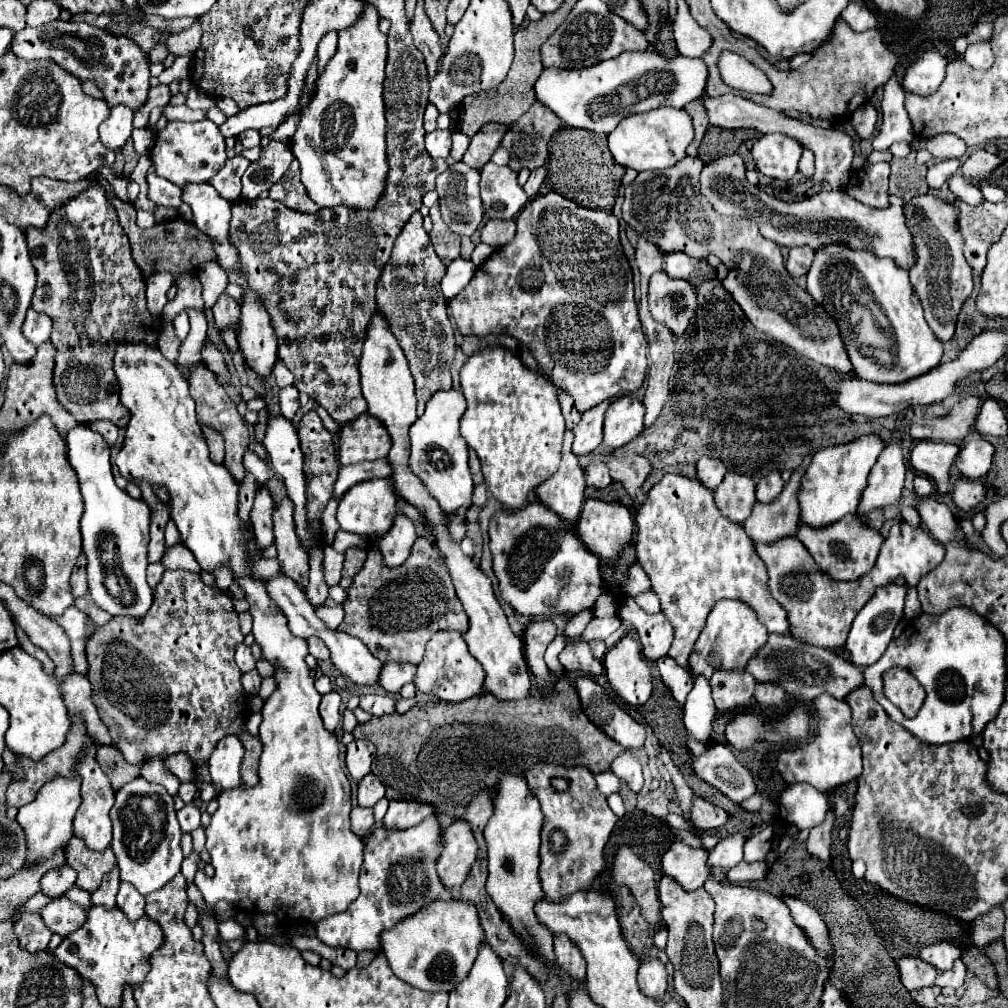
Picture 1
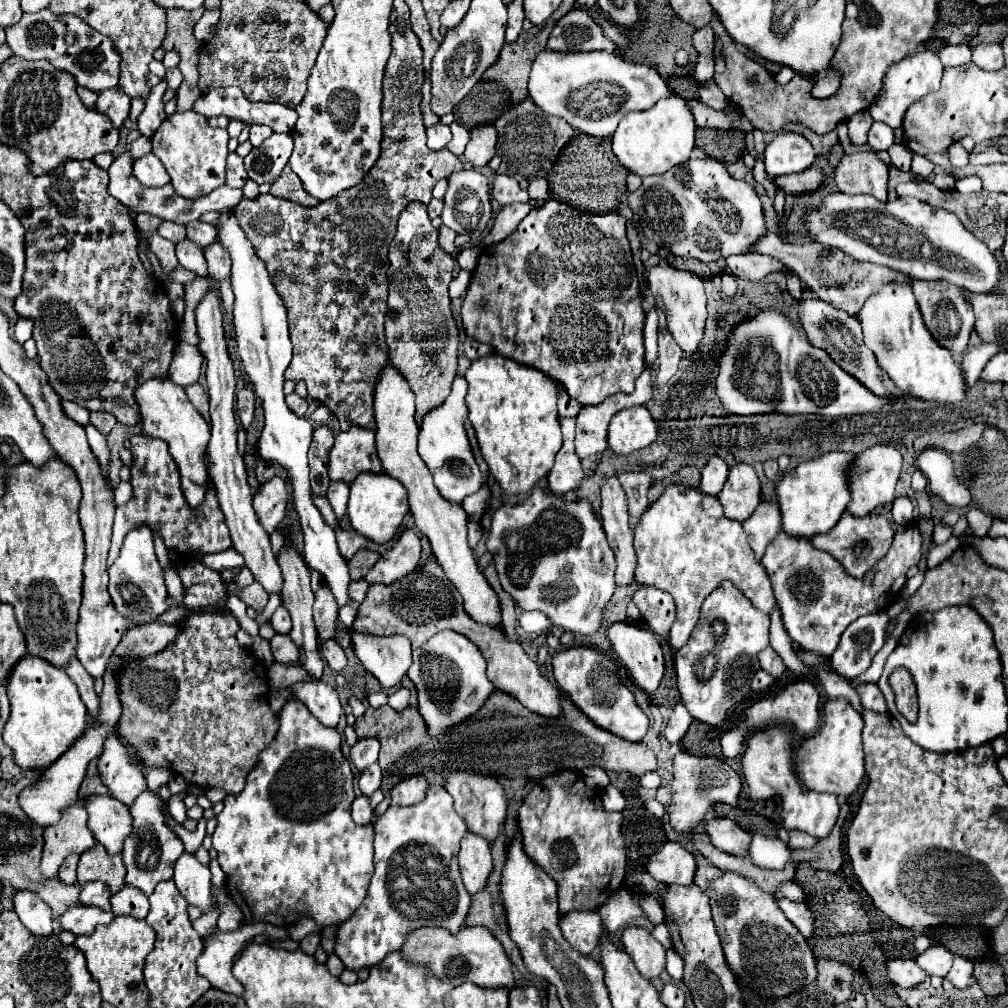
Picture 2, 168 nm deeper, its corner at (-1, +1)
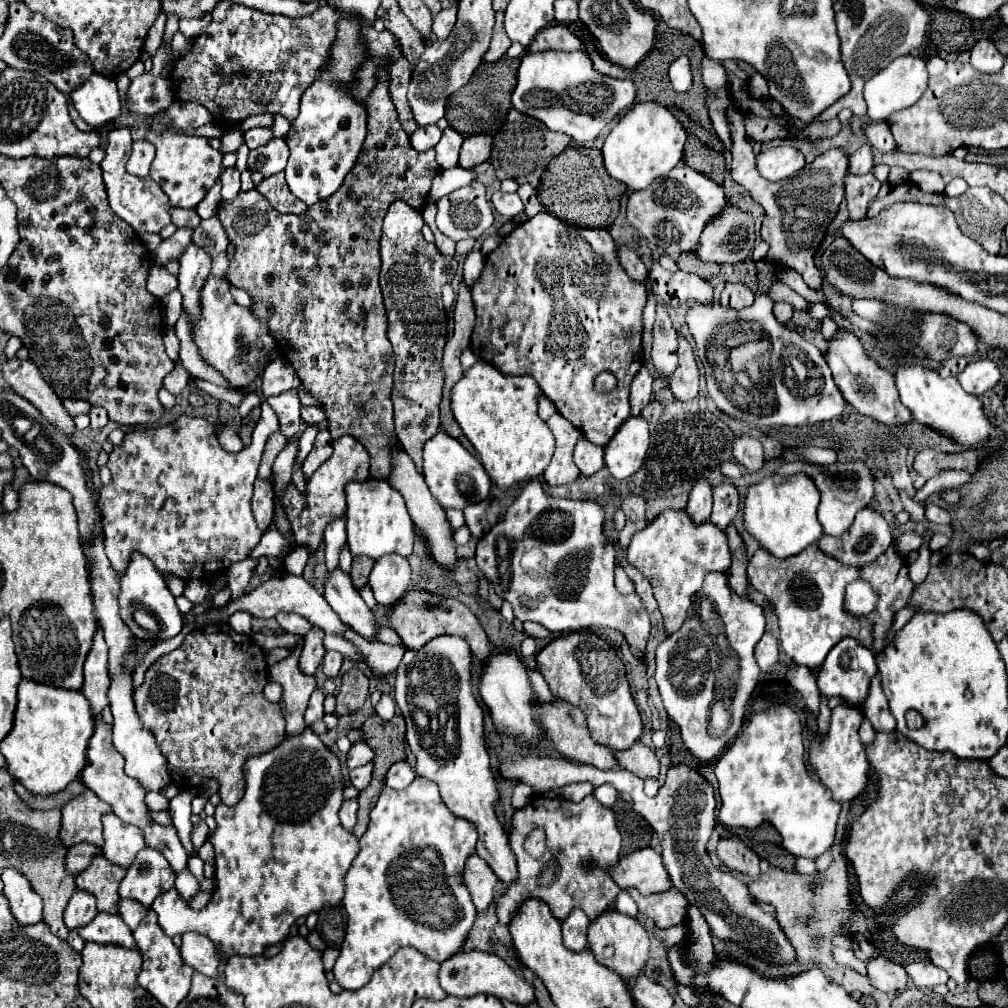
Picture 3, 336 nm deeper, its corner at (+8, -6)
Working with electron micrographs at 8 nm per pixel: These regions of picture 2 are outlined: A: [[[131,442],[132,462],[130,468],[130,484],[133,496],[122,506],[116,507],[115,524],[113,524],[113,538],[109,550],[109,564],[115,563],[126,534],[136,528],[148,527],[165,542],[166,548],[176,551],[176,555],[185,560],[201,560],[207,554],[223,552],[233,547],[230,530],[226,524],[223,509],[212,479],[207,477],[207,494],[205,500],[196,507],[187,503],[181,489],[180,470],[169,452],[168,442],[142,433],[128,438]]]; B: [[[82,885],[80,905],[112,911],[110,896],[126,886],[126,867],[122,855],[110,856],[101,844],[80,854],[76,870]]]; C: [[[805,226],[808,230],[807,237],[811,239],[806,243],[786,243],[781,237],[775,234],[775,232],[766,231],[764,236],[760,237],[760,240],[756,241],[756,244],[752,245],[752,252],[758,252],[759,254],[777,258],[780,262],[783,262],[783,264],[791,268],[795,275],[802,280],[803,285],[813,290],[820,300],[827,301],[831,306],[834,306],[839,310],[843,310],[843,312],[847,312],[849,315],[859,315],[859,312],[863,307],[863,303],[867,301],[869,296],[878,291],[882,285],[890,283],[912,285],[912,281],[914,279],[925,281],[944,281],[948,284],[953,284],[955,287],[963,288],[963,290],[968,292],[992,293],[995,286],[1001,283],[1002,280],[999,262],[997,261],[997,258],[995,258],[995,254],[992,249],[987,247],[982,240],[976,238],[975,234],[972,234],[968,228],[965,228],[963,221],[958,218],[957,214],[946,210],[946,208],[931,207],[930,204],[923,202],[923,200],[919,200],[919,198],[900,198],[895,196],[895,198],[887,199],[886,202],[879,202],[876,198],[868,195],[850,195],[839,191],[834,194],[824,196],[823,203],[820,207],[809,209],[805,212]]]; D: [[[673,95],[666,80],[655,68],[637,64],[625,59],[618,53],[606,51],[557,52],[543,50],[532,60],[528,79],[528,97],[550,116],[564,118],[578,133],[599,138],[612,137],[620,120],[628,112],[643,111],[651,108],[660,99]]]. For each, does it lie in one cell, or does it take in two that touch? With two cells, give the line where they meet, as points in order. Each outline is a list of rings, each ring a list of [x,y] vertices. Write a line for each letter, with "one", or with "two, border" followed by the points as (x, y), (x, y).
A: one
B: two, border (82, 885), (86, 881), (99, 880), (106, 885), (112, 894)
C: two, border (811, 240), (838, 247), (856, 259), (868, 260), (893, 267), (913, 279)
D: one

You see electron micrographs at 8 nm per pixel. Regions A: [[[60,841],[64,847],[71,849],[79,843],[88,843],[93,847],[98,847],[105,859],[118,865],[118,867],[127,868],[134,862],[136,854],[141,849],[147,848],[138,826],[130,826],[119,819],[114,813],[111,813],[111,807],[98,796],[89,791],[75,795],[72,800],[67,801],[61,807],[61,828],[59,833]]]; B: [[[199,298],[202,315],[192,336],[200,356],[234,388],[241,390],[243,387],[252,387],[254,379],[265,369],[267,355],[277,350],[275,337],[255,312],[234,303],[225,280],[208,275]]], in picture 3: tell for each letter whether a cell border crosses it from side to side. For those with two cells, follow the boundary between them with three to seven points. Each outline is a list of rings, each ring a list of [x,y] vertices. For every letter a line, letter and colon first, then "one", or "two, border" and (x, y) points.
A: two, border (110, 812), (106, 812), (100, 818), (103, 841), (99, 847)
B: one

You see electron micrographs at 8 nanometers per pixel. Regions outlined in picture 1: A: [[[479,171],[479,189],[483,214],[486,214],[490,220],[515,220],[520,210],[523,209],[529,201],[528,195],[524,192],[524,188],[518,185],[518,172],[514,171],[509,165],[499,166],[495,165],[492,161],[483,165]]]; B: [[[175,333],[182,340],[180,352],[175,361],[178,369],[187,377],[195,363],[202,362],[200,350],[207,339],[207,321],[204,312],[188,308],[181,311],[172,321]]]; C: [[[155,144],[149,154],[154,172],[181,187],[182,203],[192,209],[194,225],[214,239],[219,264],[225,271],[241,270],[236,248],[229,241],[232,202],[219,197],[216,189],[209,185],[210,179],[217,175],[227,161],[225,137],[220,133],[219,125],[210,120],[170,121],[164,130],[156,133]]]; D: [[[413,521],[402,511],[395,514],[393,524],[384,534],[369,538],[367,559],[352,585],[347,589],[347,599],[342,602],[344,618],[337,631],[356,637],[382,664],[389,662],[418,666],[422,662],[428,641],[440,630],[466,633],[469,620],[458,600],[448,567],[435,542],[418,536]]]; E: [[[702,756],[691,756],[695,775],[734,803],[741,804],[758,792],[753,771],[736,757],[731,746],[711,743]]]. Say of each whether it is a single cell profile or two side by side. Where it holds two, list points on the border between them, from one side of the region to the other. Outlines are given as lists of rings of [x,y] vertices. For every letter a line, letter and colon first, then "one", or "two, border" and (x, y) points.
A: one
B: two, border (186, 310), (190, 327), (183, 340)
C: two, border (208, 183), (188, 182), (181, 188)
D: two, border (382, 536), (378, 546), (383, 560), (389, 566), (400, 564), (409, 555), (417, 537)
E: one

